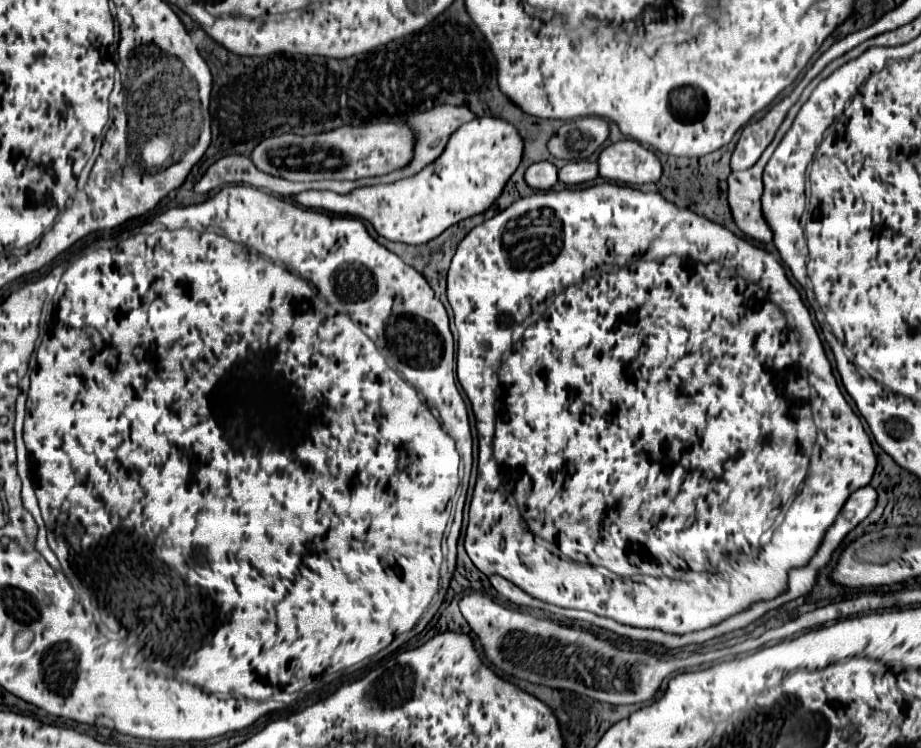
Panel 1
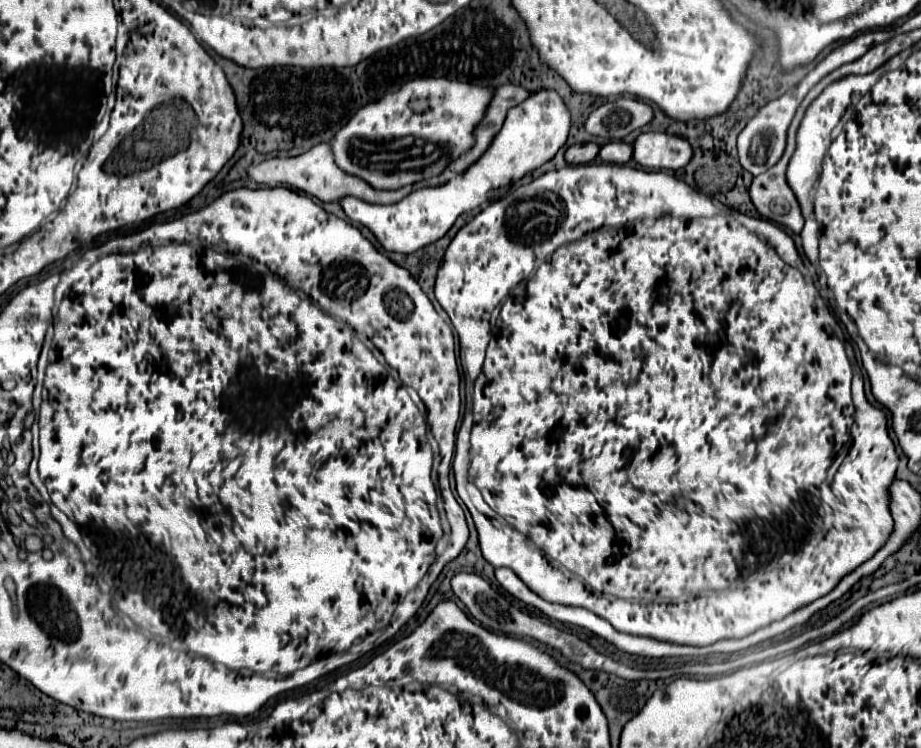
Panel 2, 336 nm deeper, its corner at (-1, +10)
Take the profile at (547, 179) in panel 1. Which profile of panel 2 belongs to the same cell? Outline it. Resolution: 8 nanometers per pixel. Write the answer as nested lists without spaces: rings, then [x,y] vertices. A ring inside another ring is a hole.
[[[581,143],[581,145],[571,145],[565,151],[565,161],[571,165],[579,163],[591,163],[597,157],[599,145],[597,143]]]

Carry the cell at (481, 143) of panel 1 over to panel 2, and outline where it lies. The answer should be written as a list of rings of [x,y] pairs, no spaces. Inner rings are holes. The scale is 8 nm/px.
[[[555,91],[533,93],[529,99],[509,109],[501,131],[493,137],[487,151],[467,171],[455,175],[447,183],[437,187],[421,187],[411,191],[403,201],[391,205],[371,205],[357,197],[343,197],[339,205],[351,221],[365,225],[387,251],[413,253],[441,239],[461,213],[481,207],[491,201],[491,193],[499,195],[499,191],[507,189],[513,181],[553,159],[567,141],[569,125],[569,111]]]

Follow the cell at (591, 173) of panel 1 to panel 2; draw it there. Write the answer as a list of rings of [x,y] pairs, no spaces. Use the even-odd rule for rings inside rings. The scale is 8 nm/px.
[[[605,143],[599,149],[599,159],[603,163],[625,165],[631,159],[631,145],[627,145],[627,143]]]

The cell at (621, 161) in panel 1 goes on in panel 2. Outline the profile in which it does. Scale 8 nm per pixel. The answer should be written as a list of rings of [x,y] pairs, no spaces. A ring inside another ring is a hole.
[[[641,133],[633,143],[633,161],[647,169],[681,169],[691,159],[685,139],[667,133]]]

